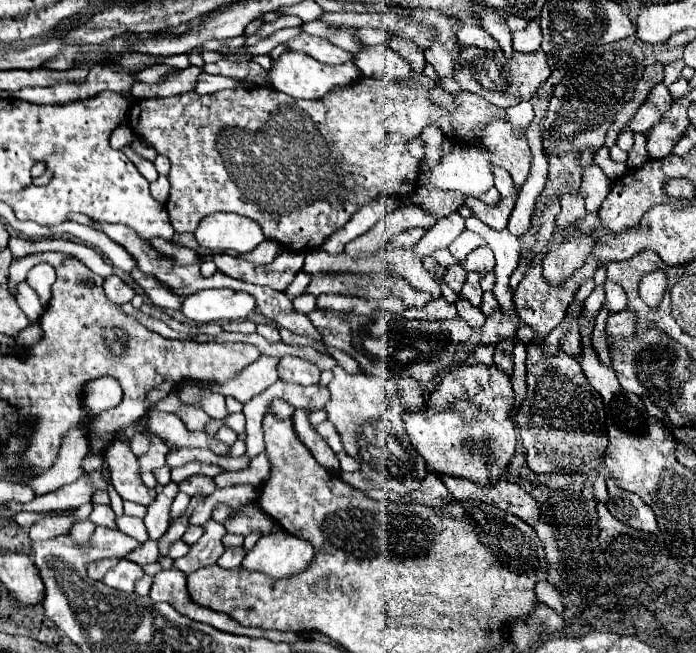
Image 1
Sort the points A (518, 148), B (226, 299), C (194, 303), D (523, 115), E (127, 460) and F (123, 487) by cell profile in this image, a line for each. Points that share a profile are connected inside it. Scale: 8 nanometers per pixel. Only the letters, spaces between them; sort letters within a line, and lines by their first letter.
A
B C
D
E F

